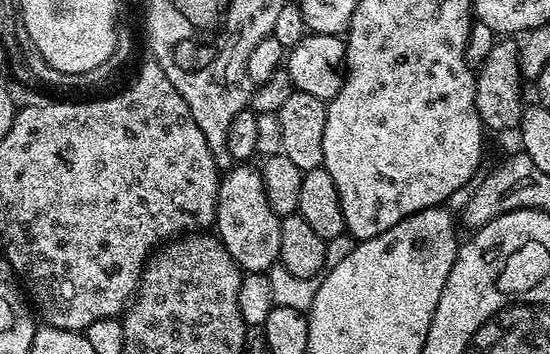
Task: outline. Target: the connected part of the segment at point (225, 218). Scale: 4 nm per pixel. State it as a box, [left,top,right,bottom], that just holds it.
[214,165,282,275]

